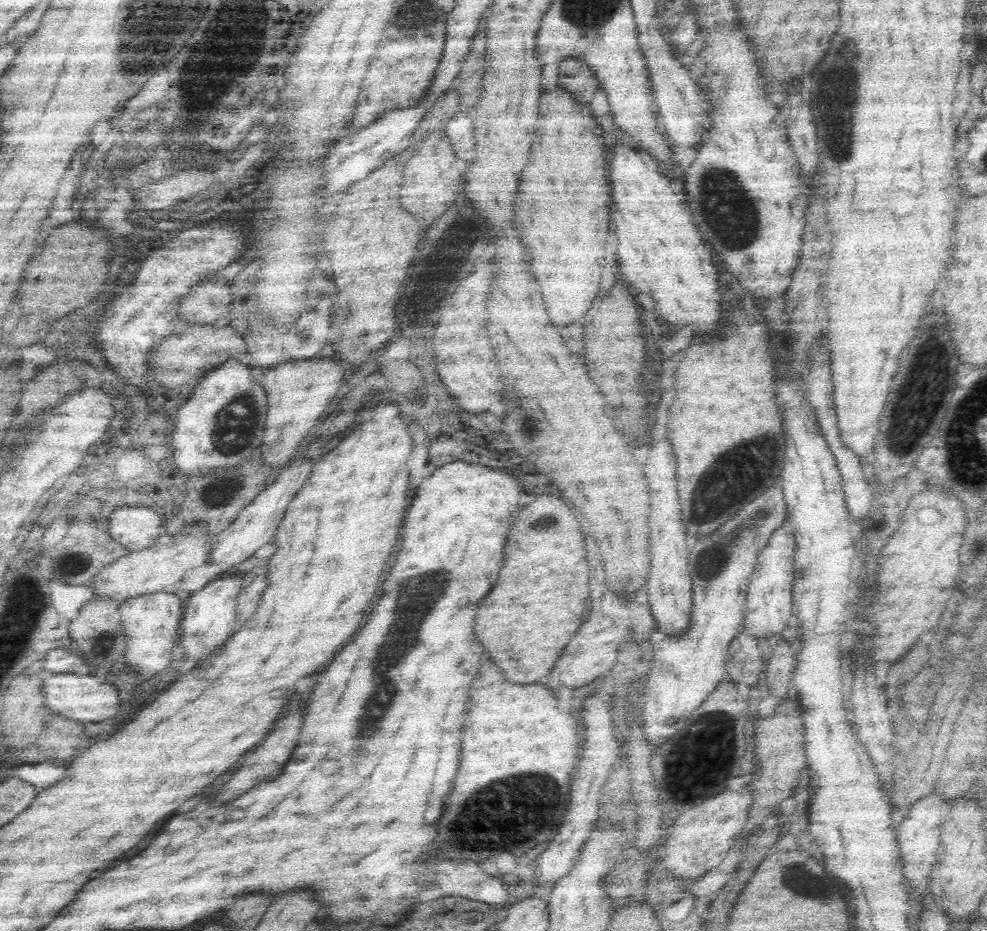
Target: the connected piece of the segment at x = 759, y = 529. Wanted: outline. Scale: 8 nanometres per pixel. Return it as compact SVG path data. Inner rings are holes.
M780 486L762 492L754 502L740 508L732 520L722 524L710 538L698 538L688 556L692 576L692 606L689 627L680 636L666 636L662 644L652 644L654 658L646 682L643 732L651 748L668 741L684 720L716 690L726 677L726 658L730 644L739 633L750 577L761 550L772 532L782 526L786 506Z

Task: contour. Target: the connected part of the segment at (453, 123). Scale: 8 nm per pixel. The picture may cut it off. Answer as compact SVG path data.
M463 110L456 113L450 122L445 124L446 134L452 140L454 152L458 154L458 158L472 162L474 160L474 127L472 124L473 116L462 114Z

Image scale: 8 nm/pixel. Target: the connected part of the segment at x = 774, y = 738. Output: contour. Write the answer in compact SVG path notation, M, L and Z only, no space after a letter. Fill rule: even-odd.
M790 698L788 702L784 702L772 716L772 720L756 720L754 724L756 730L756 760L758 760L758 772L760 778L754 780L750 786L754 790L754 804L750 808L748 814L748 822L744 828L744 834L752 834L768 816L770 812L782 802L786 800L796 782L798 782L798 774L802 768L806 768L806 758L804 758L804 742L802 742L802 710L798 706L796 698Z

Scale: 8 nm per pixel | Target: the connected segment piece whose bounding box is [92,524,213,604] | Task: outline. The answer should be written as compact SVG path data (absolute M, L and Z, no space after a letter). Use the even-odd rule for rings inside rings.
M202 524L190 526L184 532L178 532L174 536L163 536L162 534L152 548L140 550L138 554L132 552L120 560L116 560L114 564L106 566L106 570L100 570L92 582L92 588L94 588L94 596L92 597L102 598L102 600L112 598L122 604L128 598L136 598L136 596L144 596L144 594L152 594L152 592L162 592L164 588L178 584L188 570L209 563L212 541L213 538L208 537L205 525Z

